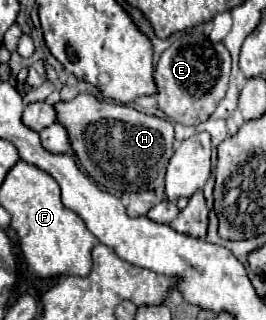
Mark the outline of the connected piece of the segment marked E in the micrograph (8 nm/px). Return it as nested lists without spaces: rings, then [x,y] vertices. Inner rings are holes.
[[[184,33],[182,37],[178,37],[160,57],[156,71],[154,71],[154,81],[156,81],[156,99],[158,99],[158,107],[176,123],[180,125],[198,125],[204,123],[214,109],[218,107],[218,103],[224,99],[226,87],[228,87],[228,77],[230,77],[230,53],[228,49],[224,49],[222,43],[212,43],[208,41],[204,35],[200,33]]]

